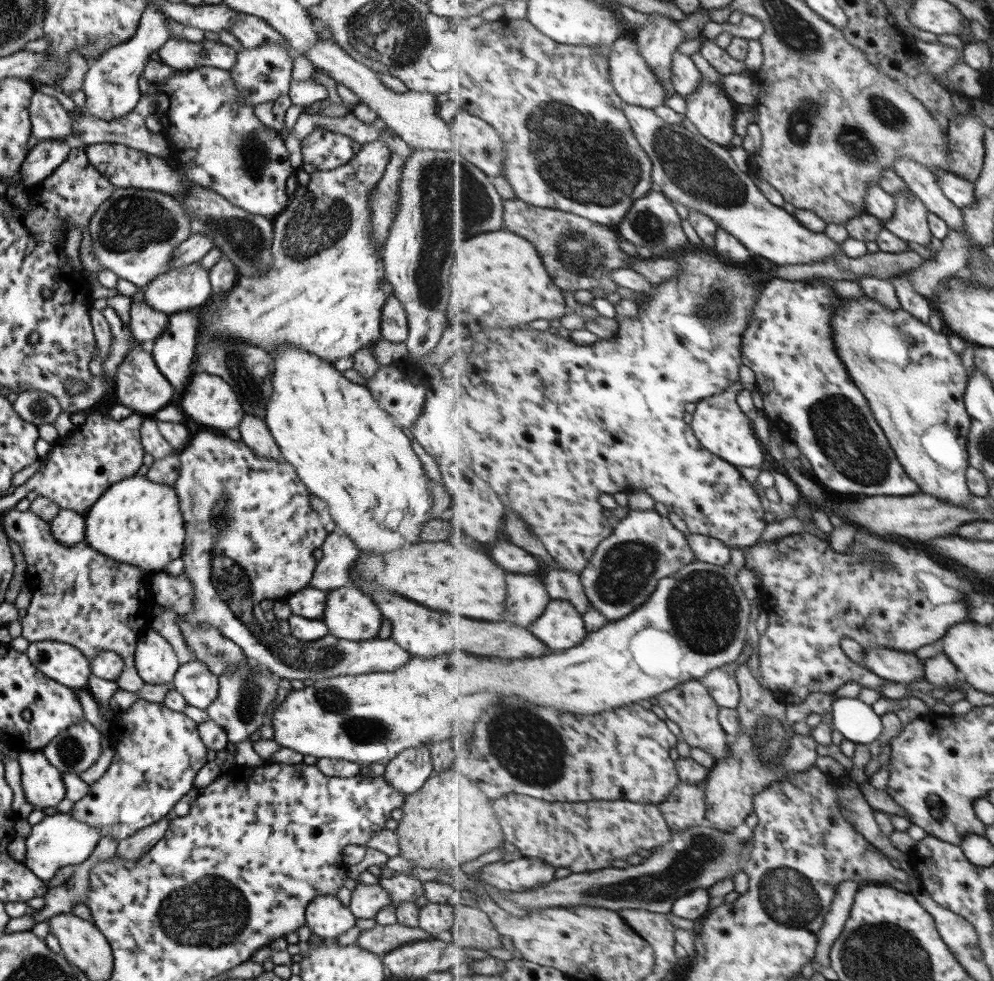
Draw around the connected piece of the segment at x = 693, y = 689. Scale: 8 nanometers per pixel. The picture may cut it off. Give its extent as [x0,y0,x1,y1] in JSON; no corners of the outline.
[657,681,729,759]

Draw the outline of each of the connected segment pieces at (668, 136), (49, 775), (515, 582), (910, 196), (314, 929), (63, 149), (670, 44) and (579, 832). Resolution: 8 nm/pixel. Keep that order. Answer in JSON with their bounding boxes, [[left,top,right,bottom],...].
[[624,103,844,266],[13,751,65,811],[507,574,551,628],[885,189,934,245],[304,895,356,942],[21,140,72,188],[634,13,685,97],[494,793,673,873]]

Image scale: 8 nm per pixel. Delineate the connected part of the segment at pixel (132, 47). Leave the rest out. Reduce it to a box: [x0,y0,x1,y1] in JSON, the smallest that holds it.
[81,5,170,120]

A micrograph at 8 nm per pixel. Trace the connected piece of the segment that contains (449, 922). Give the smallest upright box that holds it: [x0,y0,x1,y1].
[418,901,456,936]

